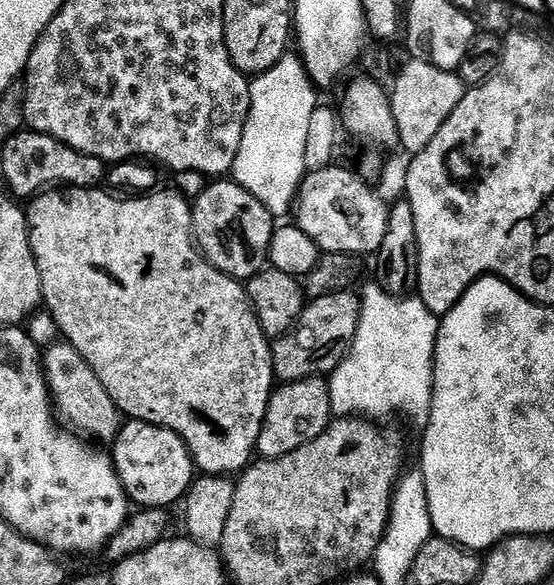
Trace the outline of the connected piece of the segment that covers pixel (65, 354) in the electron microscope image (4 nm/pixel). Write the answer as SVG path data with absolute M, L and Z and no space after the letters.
M62 340L45 351L44 369L46 385L50 387L50 397L61 421L71 422L66 424L75 431L103 438L106 444L113 443L118 437L124 418L112 396L104 392L104 384L96 380L96 372L88 368L84 356L80 356L80 352L76 352L76 348L72 348L69 342Z

